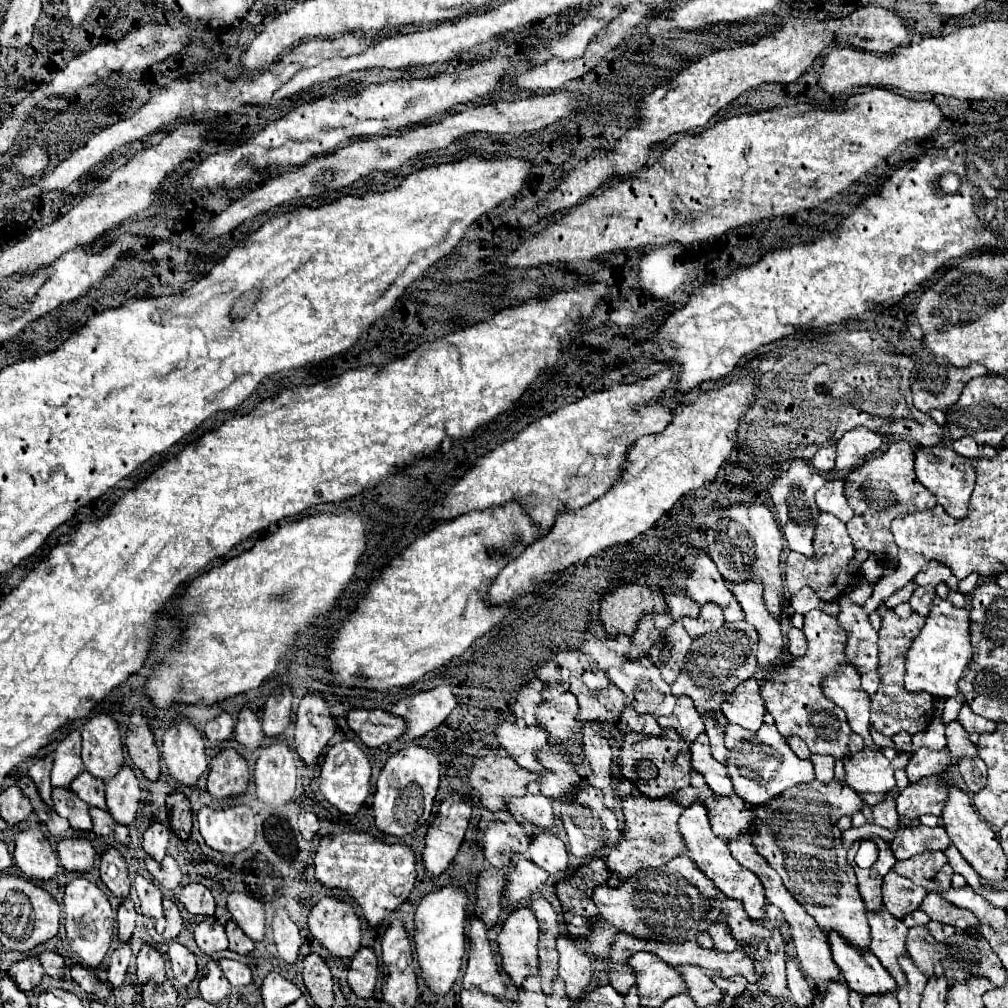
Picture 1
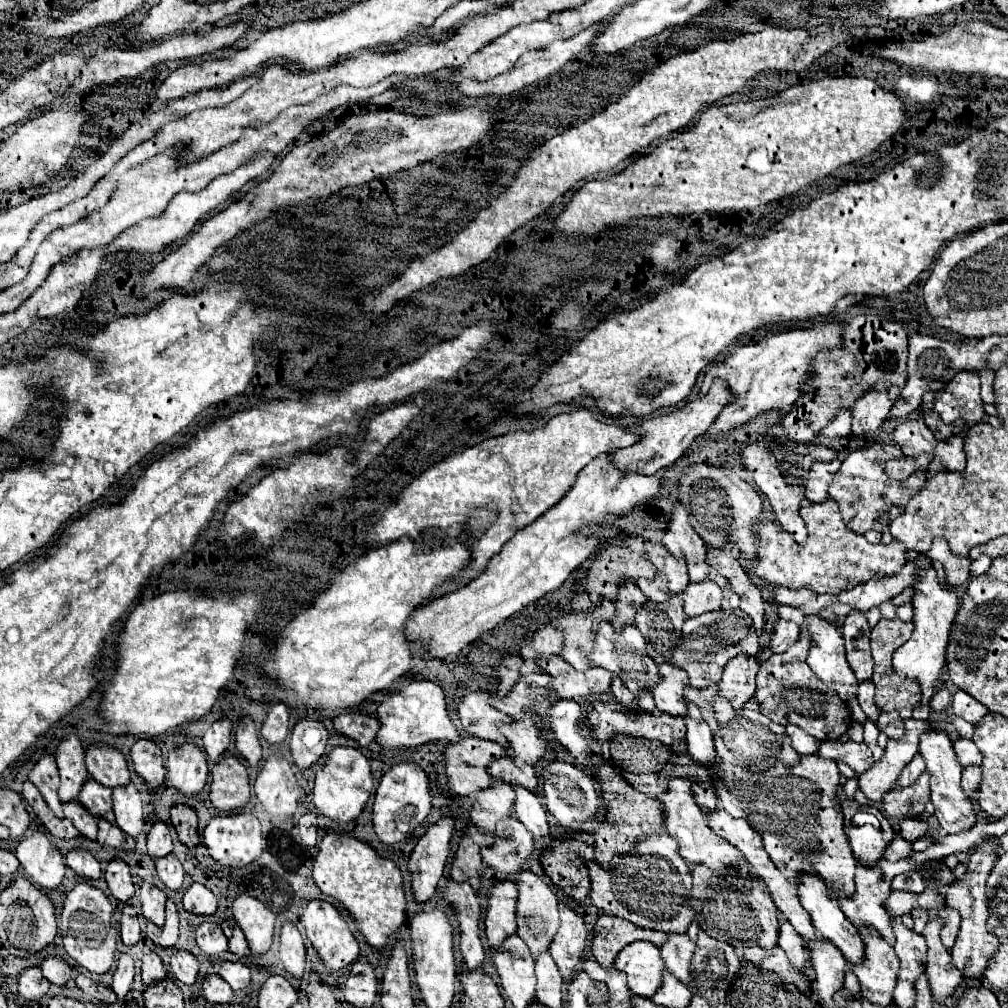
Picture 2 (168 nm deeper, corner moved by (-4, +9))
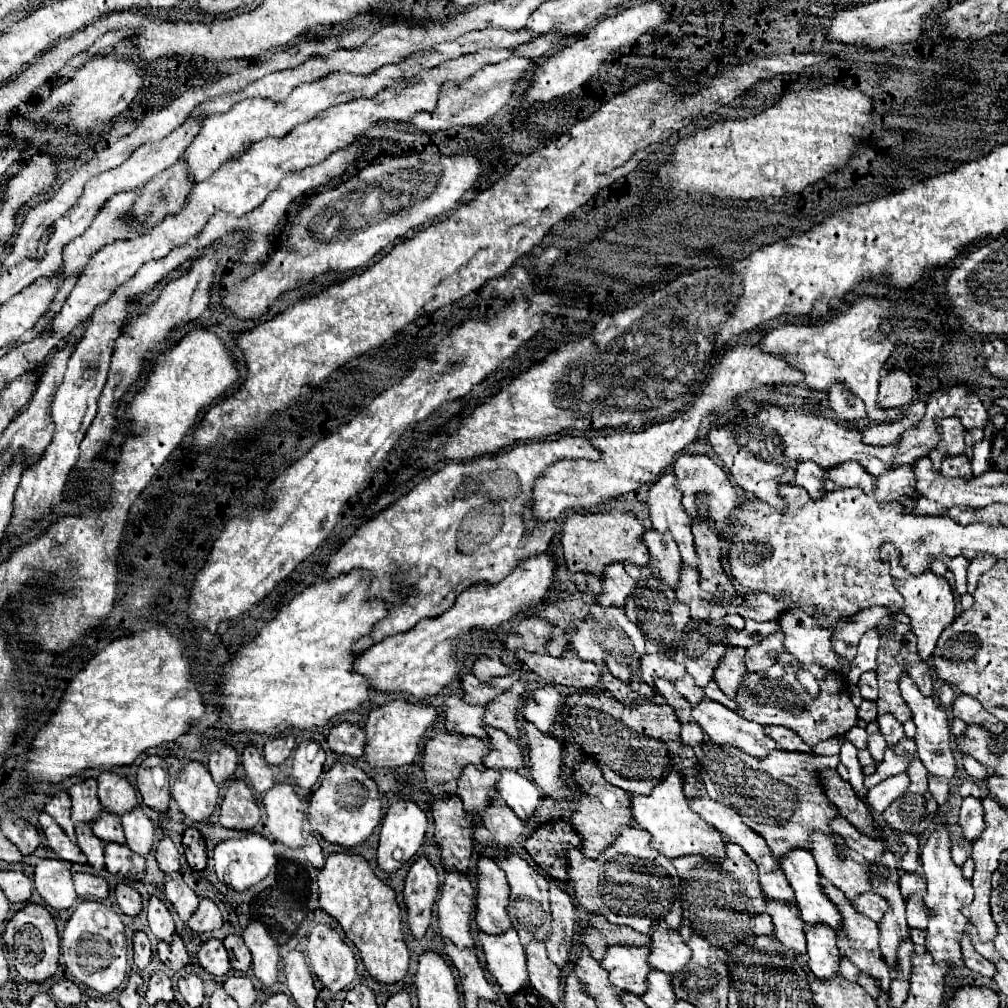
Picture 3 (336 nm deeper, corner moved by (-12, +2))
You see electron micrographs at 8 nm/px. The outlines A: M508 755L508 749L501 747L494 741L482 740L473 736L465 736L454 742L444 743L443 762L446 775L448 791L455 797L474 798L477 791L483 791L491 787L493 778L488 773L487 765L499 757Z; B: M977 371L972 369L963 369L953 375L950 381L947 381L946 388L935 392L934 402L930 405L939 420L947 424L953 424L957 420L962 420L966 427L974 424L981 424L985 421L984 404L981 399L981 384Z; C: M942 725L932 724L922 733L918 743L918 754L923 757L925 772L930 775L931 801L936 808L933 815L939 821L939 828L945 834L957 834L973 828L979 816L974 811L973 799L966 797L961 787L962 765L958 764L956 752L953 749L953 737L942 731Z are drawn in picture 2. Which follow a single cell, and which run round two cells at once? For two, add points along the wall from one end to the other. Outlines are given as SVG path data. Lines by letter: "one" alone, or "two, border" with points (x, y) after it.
A: one
B: one
C: one

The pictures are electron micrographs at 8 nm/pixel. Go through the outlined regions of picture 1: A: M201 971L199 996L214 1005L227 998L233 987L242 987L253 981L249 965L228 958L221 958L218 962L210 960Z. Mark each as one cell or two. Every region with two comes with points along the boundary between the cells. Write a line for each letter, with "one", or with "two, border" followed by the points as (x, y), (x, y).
A: two, border (219, 961), (218, 963), (223, 974), (233, 986)

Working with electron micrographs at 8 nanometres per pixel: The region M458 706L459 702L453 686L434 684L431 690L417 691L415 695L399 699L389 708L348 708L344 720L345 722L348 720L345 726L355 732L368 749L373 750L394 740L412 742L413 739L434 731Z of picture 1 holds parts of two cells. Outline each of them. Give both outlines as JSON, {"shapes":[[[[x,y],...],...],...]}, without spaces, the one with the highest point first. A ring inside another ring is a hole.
{"shapes":[[[[434,684],[431,690],[417,691],[415,695],[399,699],[388,711],[408,722],[408,730],[399,740],[412,742],[443,724],[458,706],[453,686]]],[[[348,708],[344,717],[346,727],[357,734],[368,749],[381,747],[386,743],[399,740],[408,730],[408,722],[395,716],[388,708],[362,709]]]]}

